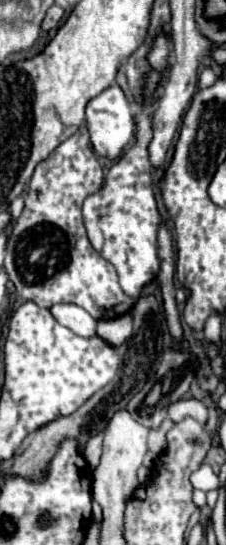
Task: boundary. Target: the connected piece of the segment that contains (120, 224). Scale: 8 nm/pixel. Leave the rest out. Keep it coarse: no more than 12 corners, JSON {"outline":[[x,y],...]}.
{"outline":[[169,38],[153,42],[137,144],[83,204],[91,246],[131,298],[157,278],[153,90]]}

